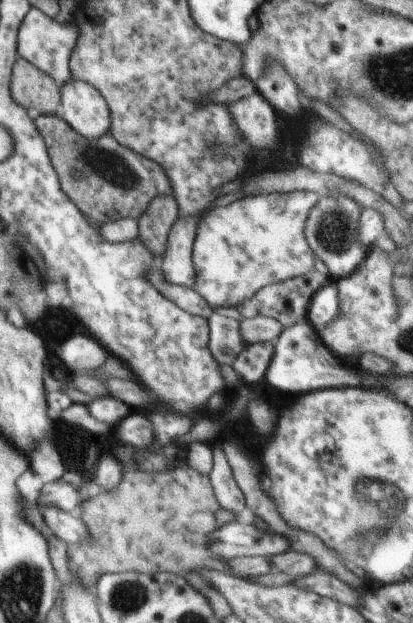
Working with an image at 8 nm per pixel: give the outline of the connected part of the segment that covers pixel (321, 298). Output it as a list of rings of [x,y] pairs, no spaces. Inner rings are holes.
[[[330,281],[312,296],[306,318],[321,334],[336,319],[338,312],[338,288],[335,281]]]

